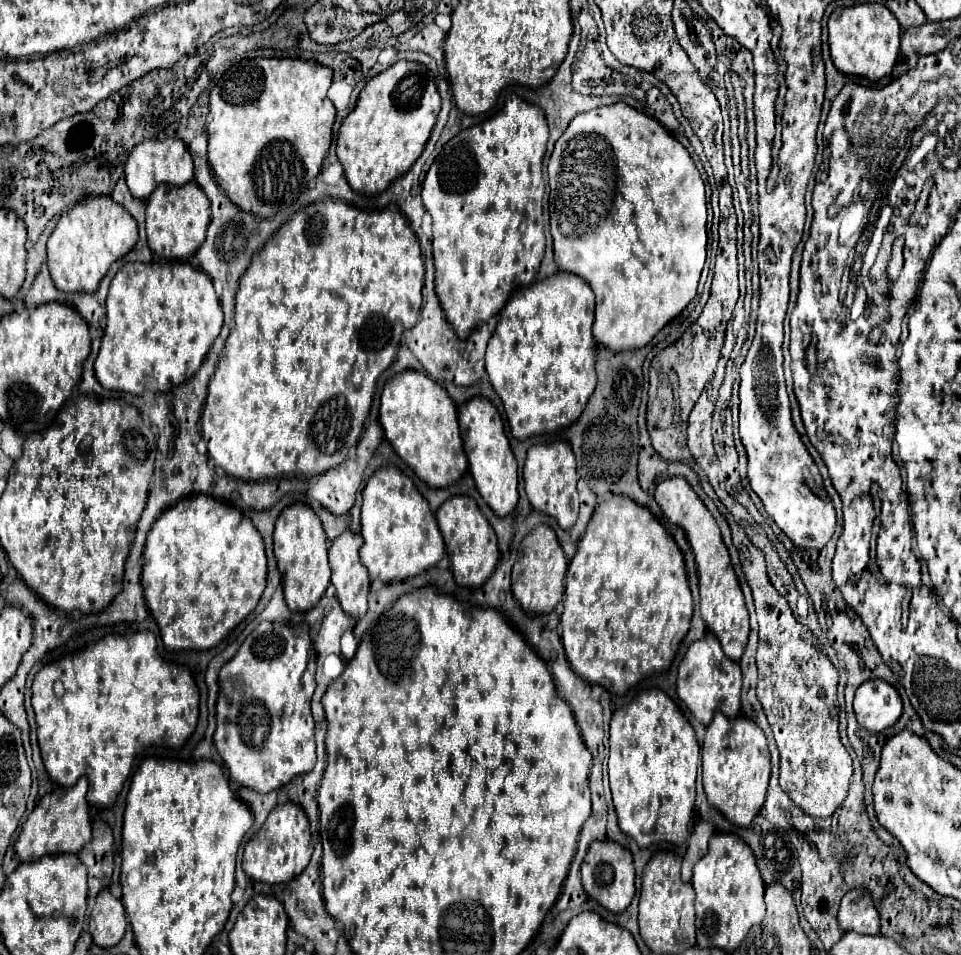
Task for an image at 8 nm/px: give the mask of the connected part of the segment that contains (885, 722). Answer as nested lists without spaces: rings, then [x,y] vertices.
[[[884,680],[864,682],[854,696],[858,724],[870,734],[880,734],[894,726],[902,714],[902,700],[894,686]]]

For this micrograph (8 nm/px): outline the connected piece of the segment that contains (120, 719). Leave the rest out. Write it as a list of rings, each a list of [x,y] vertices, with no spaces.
[[[144,630],[144,632],[134,632],[134,634],[128,634],[128,636],[106,636],[106,638],[100,638],[92,644],[88,644],[86,648],[82,650],[76,650],[72,654],[66,654],[46,666],[42,666],[42,670],[36,674],[34,678],[34,684],[32,684],[32,706],[34,706],[34,712],[36,712],[36,724],[38,724],[38,746],[42,750],[42,758],[44,758],[44,766],[50,774],[52,780],[56,780],[58,784],[62,786],[72,786],[76,784],[76,780],[80,776],[86,776],[90,780],[90,788],[88,788],[88,802],[90,804],[96,804],[96,806],[110,806],[118,792],[122,790],[130,770],[132,770],[132,762],[134,762],[134,756],[138,752],[142,752],[146,746],[150,744],[166,744],[166,746],[182,746],[190,734],[194,732],[196,728],[196,722],[198,722],[198,688],[196,688],[196,682],[192,678],[192,674],[182,668],[182,666],[170,666],[156,650],[156,636],[150,632],[150,630]]]

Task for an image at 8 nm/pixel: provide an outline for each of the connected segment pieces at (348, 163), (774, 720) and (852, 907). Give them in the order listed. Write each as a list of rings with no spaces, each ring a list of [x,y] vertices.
[[[400,60],[362,88],[356,108],[344,118],[336,154],[354,192],[380,194],[392,180],[406,174],[424,152],[440,112],[440,94],[432,72],[418,62]]]
[[[690,458],[690,466],[700,476],[704,492],[714,500],[718,510],[726,516],[730,530],[732,530],[734,546],[738,548],[738,554],[740,554],[744,576],[746,576],[748,586],[754,594],[754,604],[756,604],[756,614],[758,614],[758,624],[760,624],[760,632],[758,632],[760,640],[758,640],[758,654],[756,654],[758,698],[760,698],[760,704],[766,712],[770,726],[772,726],[772,732],[774,732],[774,738],[776,738],[776,744],[780,750],[780,786],[790,796],[790,800],[796,806],[800,806],[806,814],[810,814],[812,818],[830,818],[836,812],[836,808],[840,808],[840,804],[844,802],[844,798],[848,794],[848,786],[850,786],[850,776],[852,776],[852,760],[850,760],[850,756],[848,756],[848,752],[842,746],[840,736],[838,736],[838,700],[836,700],[838,672],[830,664],[828,656],[822,652],[818,638],[814,638],[812,632],[794,618],[790,604],[770,584],[768,574],[766,574],[764,554],[752,546],[748,536],[744,534],[744,530],[734,522],[728,508],[724,508],[724,504],[718,500],[714,488],[708,484],[708,478],[704,476],[702,468],[696,466],[696,462],[692,458]]]
[[[864,888],[846,892],[838,910],[838,924],[842,930],[858,934],[880,934],[880,912],[872,902],[870,892]]]

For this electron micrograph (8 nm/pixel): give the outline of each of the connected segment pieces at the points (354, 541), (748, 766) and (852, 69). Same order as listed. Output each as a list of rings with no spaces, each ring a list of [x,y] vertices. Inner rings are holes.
[[[346,530],[330,544],[330,554],[328,554],[332,568],[330,582],[336,588],[336,596],[342,604],[342,610],[354,618],[364,616],[368,608],[366,596],[370,590],[368,572],[358,558],[360,546],[362,546],[362,536]]]
[[[716,714],[712,724],[708,726],[704,744],[702,744],[702,776],[704,776],[704,792],[708,796],[710,806],[718,808],[730,822],[736,826],[748,826],[754,816],[760,812],[766,800],[766,788],[770,780],[770,750],[764,732],[750,718],[726,718],[724,714]]]
[[[860,4],[850,8],[838,8],[828,20],[828,44],[834,66],[842,74],[864,76],[868,80],[880,80],[888,76],[900,56],[902,28],[882,4]]]

